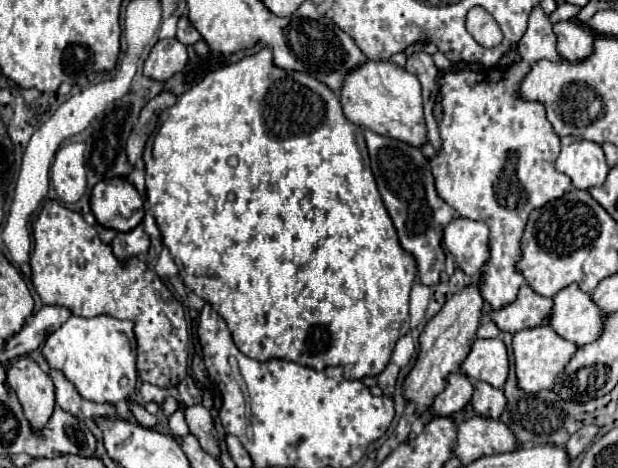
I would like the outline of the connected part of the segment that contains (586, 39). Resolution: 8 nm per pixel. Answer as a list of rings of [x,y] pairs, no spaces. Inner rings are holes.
[[[560,20],[552,24],[552,30],[556,34],[556,46],[562,58],[574,62],[582,60],[592,54],[592,30],[576,20]]]

